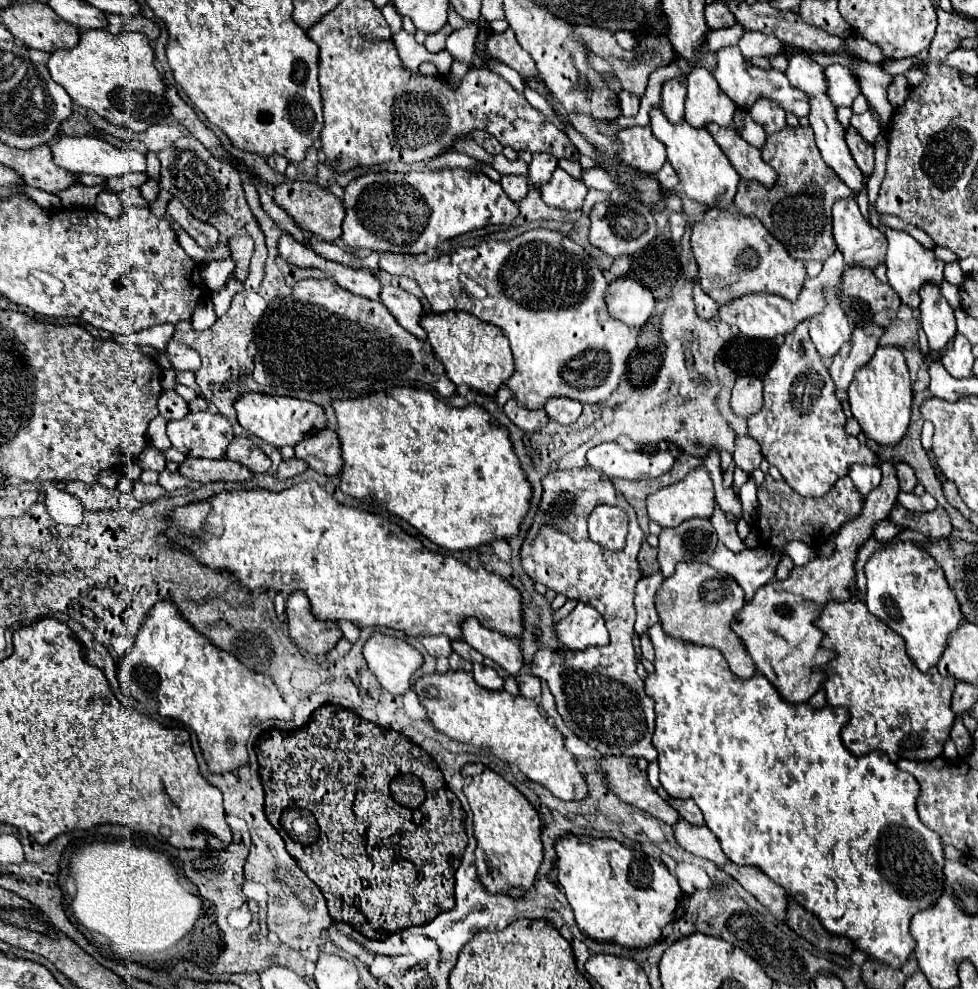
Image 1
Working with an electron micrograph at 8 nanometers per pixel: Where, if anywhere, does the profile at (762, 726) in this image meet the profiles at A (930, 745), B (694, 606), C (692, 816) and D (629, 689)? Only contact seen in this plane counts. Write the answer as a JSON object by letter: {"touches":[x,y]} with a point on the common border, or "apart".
{"A":{"touches":[847,747]},"B":{"touches":[708,647]},"C":{"touches":[694,803]},"D":{"touches":[655,719]}}

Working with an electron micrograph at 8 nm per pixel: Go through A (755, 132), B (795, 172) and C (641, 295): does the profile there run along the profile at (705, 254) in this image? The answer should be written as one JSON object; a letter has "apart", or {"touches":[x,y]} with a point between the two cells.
{"A":"apart","B":{"touches":[770,233]},"C":"apart"}

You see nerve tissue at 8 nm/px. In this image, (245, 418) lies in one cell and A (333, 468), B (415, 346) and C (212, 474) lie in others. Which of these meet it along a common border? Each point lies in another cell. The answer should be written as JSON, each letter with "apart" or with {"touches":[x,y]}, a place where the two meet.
{"A":{"touches":[310,434]},"B":{"touches":[294,397]},"C":"apart"}

